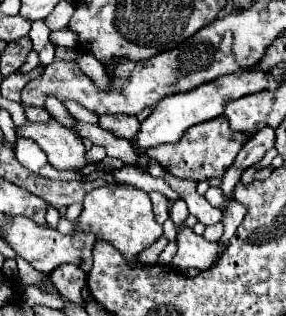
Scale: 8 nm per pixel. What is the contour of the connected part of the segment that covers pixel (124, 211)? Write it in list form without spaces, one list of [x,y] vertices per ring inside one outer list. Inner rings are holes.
[[[105,185],[89,191],[83,199],[83,211],[75,219],[75,233],[93,233],[97,241],[109,241],[129,263],[137,263],[137,255],[163,235],[163,227],[155,221],[149,195],[133,185]]]

